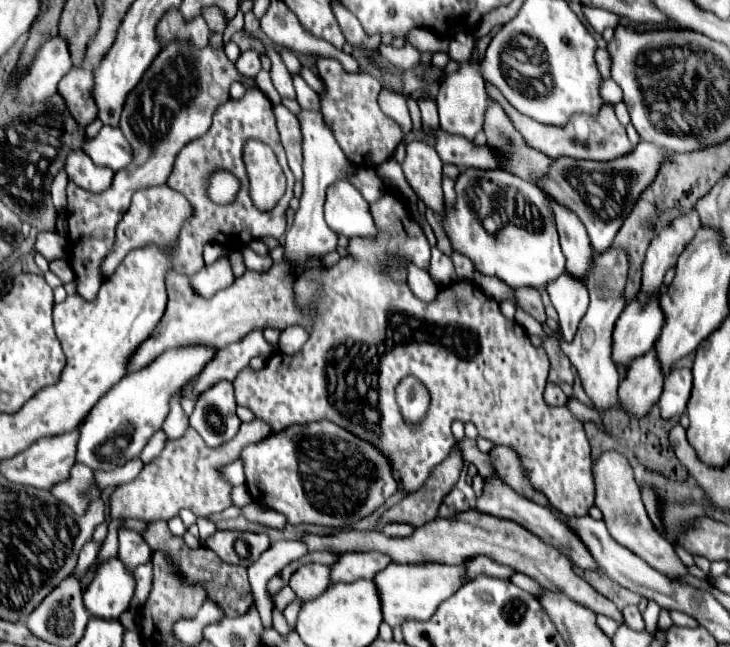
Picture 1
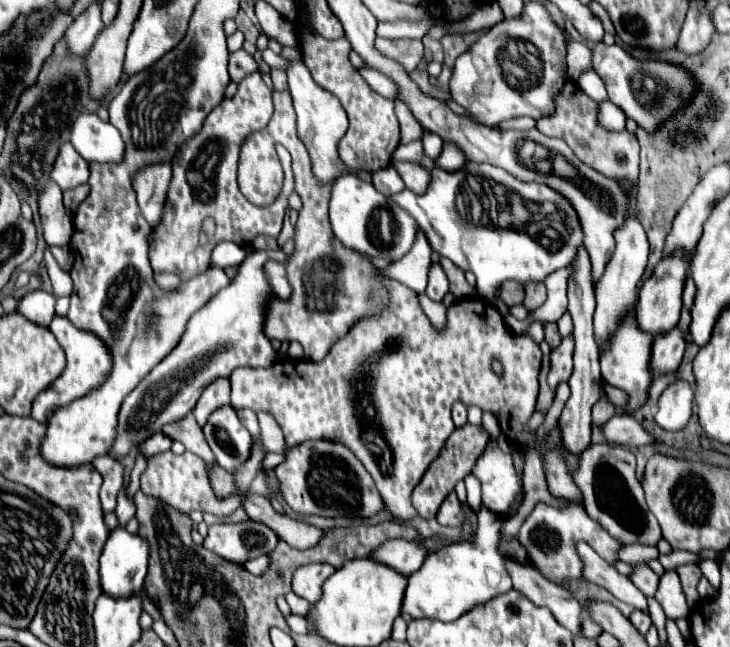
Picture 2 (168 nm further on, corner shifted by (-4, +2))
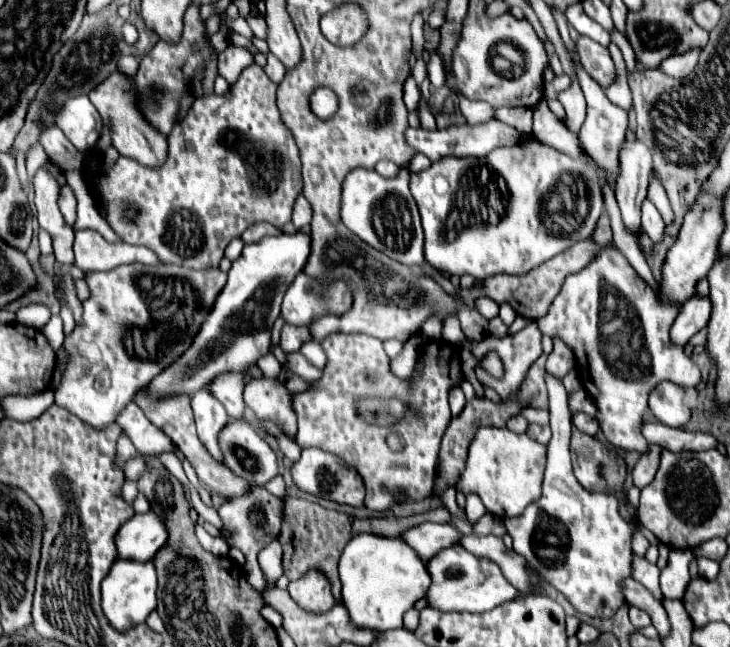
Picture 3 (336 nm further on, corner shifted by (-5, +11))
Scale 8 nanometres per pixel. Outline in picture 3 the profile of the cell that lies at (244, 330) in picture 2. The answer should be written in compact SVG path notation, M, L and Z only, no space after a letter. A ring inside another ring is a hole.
M280 233L276 237L264 237L258 243L246 245L242 255L232 263L228 281L208 311L200 331L190 347L178 357L176 363L156 375L146 391L152 397L172 397L178 393L196 393L206 389L218 375L242 373L258 363L260 357L270 353L272 323L280 315L282 297L302 271L306 257L310 255L310 237L306 233Z

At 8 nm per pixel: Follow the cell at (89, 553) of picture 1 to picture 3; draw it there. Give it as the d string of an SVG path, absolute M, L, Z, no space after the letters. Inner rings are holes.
M132 459L124 465L124 479L126 481L138 481L140 479L140 473L144 473L146 465L142 459Z

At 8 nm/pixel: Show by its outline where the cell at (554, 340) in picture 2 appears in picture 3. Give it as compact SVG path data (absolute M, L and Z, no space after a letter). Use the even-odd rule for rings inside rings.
M552 337L552 341L554 341L554 349L548 355L546 371L554 373L556 377L564 377L574 367L574 357L572 357L572 351L568 349L568 345L560 337Z

